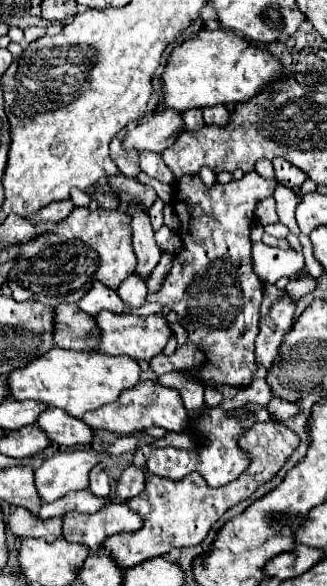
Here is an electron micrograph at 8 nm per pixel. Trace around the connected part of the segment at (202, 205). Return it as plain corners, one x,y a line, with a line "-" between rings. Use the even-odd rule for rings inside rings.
247,172
241,180
231,180
229,184
213,184
207,188
199,176
183,176
177,180
175,212
181,220
179,236
183,240
183,250
173,258
173,268
163,280
157,292
149,292
147,300
157,302
181,318
179,324
187,328
187,342
181,344
173,356
159,354
149,360
151,370
161,376
165,372
189,372
193,378
201,380
209,388
223,384
245,388
253,382
257,364
255,364
255,338
259,334
259,306
263,298
263,282
253,272
251,266
251,240
249,230
255,222
255,206
259,200
273,196
273,190
279,182
275,178
261,178
257,172

